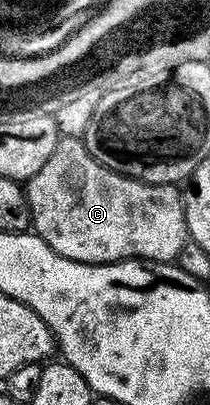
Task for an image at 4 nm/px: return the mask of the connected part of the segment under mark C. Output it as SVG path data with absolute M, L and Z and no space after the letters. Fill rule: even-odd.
M59 137L56 152L48 156L47 163L36 176L28 179L24 189L33 233L68 260L93 266L127 260L173 263L188 241L186 204L183 195L178 195L177 185L157 186L112 172L112 168L104 168L104 164L90 155L81 137Z

